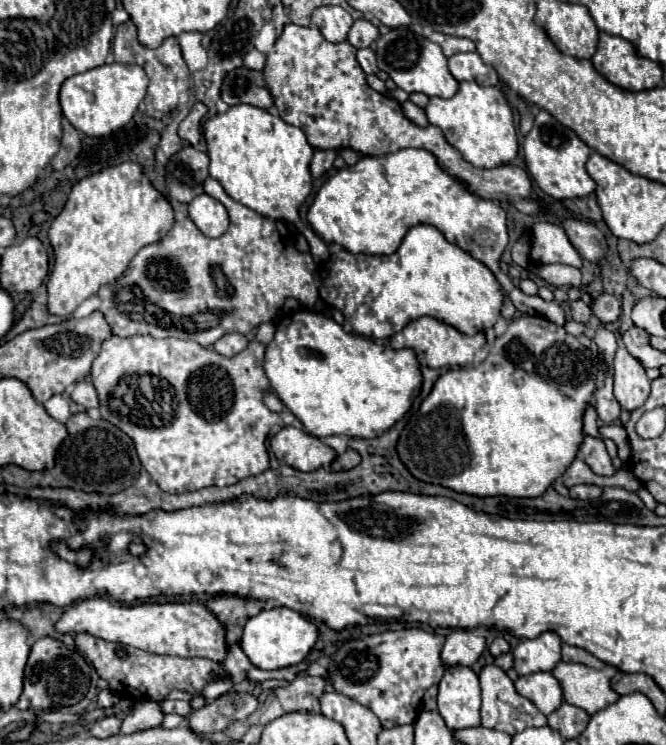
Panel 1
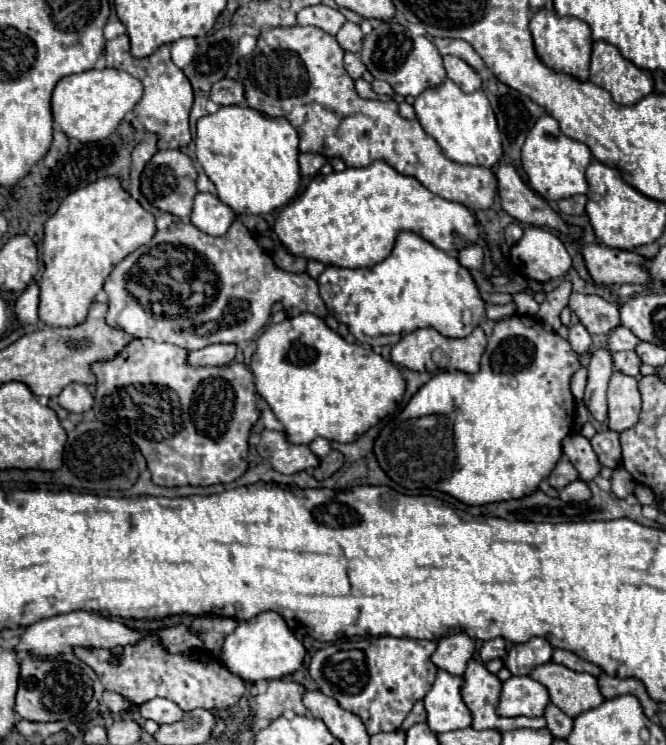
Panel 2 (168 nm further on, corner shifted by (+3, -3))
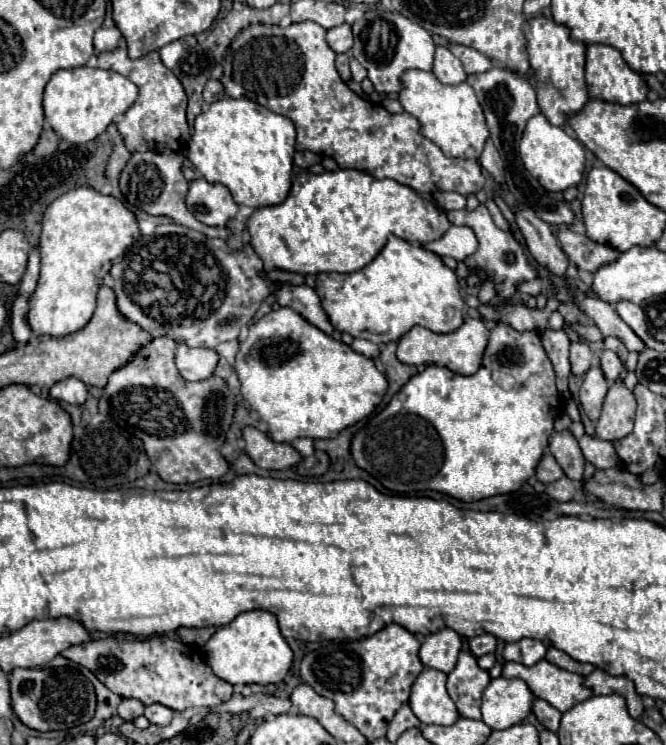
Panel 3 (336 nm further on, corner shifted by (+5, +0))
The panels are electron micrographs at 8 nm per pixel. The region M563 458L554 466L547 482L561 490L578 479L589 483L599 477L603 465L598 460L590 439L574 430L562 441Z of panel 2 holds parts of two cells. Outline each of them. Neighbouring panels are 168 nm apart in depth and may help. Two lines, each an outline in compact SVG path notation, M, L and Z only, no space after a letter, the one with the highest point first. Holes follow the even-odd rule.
M574 430L562 441L562 453L577 469L580 480L589 483L599 477L603 465L598 460L590 439Z
M563 457L560 462L554 466L552 473L547 477L547 482L554 489L561 490L572 481L578 481L580 479L577 469L574 465L571 465L570 460Z

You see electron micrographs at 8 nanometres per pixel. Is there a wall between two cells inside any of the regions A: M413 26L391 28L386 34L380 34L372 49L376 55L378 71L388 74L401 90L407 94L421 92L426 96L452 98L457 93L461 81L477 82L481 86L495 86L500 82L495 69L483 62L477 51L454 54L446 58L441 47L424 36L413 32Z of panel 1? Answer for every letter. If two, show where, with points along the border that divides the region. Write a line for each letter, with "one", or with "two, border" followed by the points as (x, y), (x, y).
A: two, border (448, 58), (448, 71), (459, 83)

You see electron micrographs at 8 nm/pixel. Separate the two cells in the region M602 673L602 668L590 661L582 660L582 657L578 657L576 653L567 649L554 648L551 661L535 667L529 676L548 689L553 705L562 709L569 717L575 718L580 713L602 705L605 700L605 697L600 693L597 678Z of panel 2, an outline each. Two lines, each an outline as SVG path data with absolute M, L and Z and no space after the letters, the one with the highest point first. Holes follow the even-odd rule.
M554 648L551 661L564 665L567 669L572 669L572 671L590 673L596 678L603 673L602 668L598 667L598 665L582 660L582 657L578 657L576 653L572 653L567 649Z
M555 661L535 667L529 676L548 689L551 703L569 717L575 718L595 709L605 700L600 693L598 678L590 673L572 671Z

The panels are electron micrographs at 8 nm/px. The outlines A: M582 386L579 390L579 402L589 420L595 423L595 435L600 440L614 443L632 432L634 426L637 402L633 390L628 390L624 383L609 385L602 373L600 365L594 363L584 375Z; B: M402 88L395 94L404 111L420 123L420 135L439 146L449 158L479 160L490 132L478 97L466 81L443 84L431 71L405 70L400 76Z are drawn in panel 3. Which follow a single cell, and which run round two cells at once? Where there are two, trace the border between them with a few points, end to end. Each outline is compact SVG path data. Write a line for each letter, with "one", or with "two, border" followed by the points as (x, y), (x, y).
A: two, border (610, 386), (605, 393), (599, 417), (595, 423)
B: one

